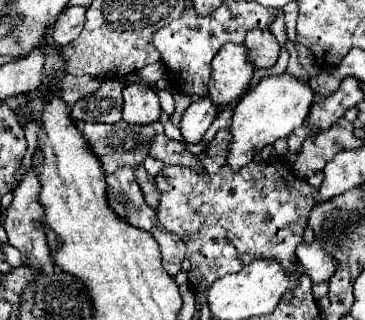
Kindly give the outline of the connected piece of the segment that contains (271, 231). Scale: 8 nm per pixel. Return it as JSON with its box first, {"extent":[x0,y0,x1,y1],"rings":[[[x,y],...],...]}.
{"extent":[155,129,317,293],"rings":[[[227,129],[217,131],[207,151],[199,157],[207,173],[197,175],[185,167],[165,165],[165,169],[155,177],[155,183],[161,191],[161,201],[155,209],[159,223],[161,227],[187,241],[187,259],[191,261],[189,283],[197,293],[205,293],[215,279],[227,273],[237,273],[239,269],[243,269],[243,265],[249,265],[259,257],[275,257],[286,272],[302,270],[297,264],[295,250],[299,241],[303,241],[303,231],[307,227],[309,211],[315,205],[317,189],[299,181],[291,173],[287,163],[283,163],[283,159],[273,159],[267,163],[253,161],[251,165],[233,173],[227,167],[227,143],[231,141],[229,137],[231,133],[227,133]]]}

